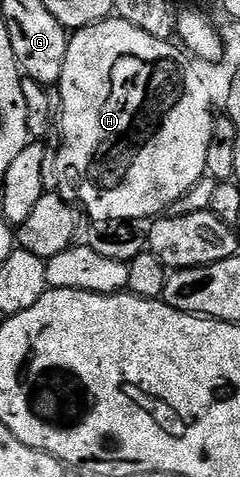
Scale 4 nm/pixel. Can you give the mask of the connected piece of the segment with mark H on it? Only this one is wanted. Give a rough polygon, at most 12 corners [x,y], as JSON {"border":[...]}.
{"border":[[72,32],[56,190],[152,220],[206,178],[215,108],[170,40]]}

